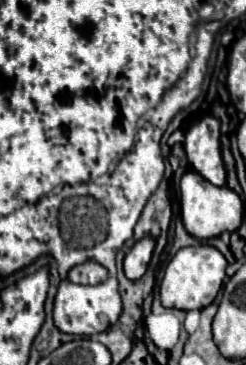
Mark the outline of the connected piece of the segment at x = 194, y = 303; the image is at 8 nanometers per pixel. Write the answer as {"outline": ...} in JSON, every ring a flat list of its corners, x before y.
{"outline":[[188,246,182,248,166,266,164,280,160,284,160,302,164,308,176,310,202,310,210,306,224,282,226,258,212,246]]}

